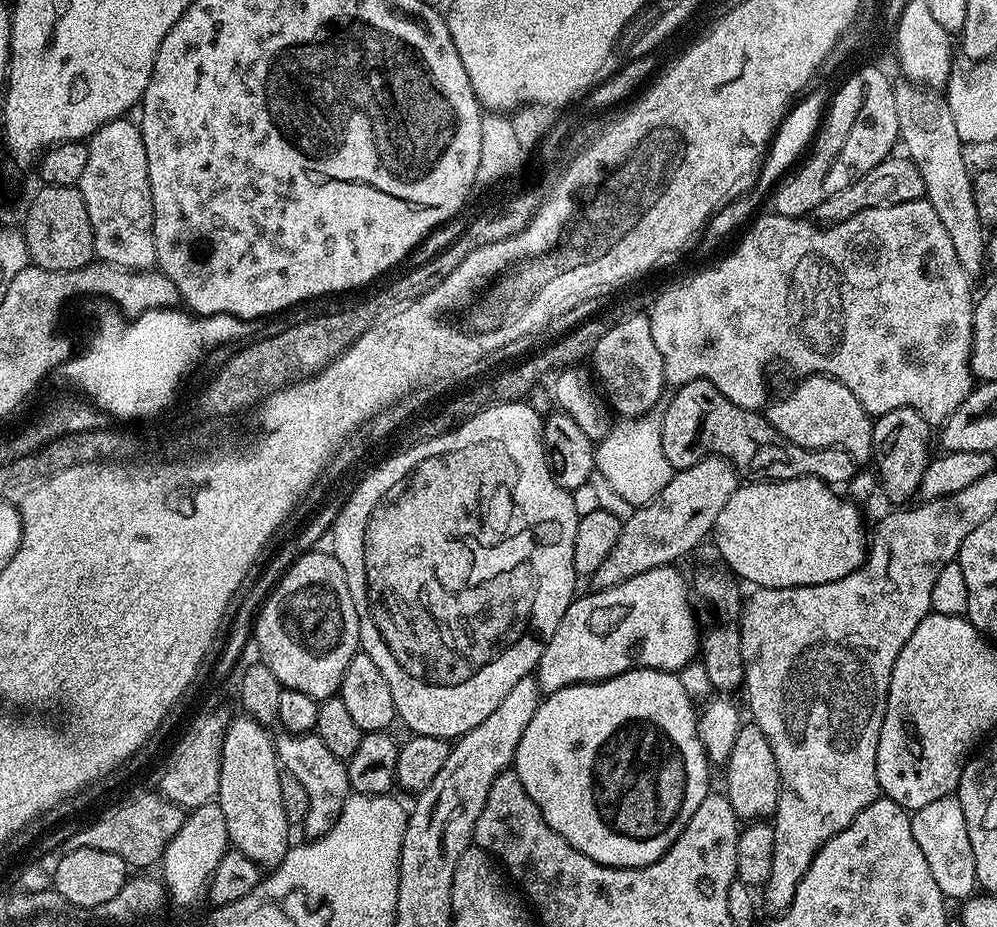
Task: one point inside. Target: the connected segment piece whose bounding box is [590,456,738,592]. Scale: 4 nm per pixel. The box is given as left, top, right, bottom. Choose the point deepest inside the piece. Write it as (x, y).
(680, 518)

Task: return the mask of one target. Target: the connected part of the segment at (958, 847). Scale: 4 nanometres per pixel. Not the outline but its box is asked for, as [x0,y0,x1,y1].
[911,794,977,902]

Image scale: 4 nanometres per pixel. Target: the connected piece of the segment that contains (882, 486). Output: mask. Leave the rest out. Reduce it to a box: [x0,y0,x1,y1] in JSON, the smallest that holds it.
[872,408,934,506]

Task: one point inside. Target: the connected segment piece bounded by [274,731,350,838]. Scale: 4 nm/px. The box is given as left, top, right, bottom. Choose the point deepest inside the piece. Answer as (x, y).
(325, 778)

